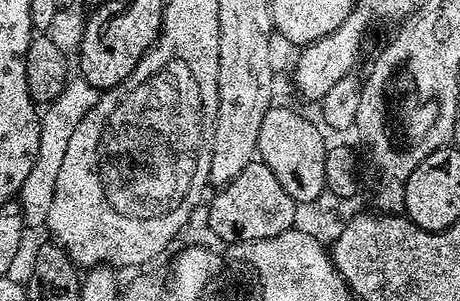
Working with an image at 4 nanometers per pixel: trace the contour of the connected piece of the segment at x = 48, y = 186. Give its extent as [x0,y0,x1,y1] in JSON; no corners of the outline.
[19,75,99,230]

